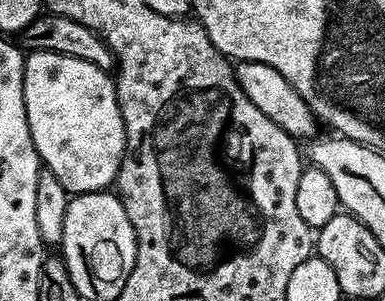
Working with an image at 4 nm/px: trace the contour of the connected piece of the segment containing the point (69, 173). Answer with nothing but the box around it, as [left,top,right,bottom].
[23,51,125,195]

